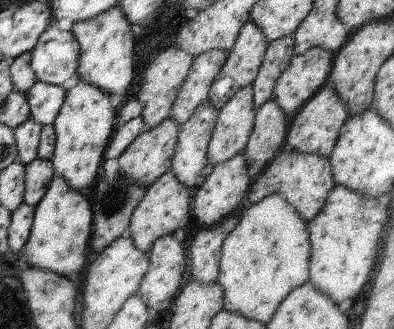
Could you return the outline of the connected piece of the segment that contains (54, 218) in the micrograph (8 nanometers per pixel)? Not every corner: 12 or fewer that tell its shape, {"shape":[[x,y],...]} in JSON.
{"shape":[[54,175],[35,206],[26,267],[80,274],[92,238],[86,192]]}

